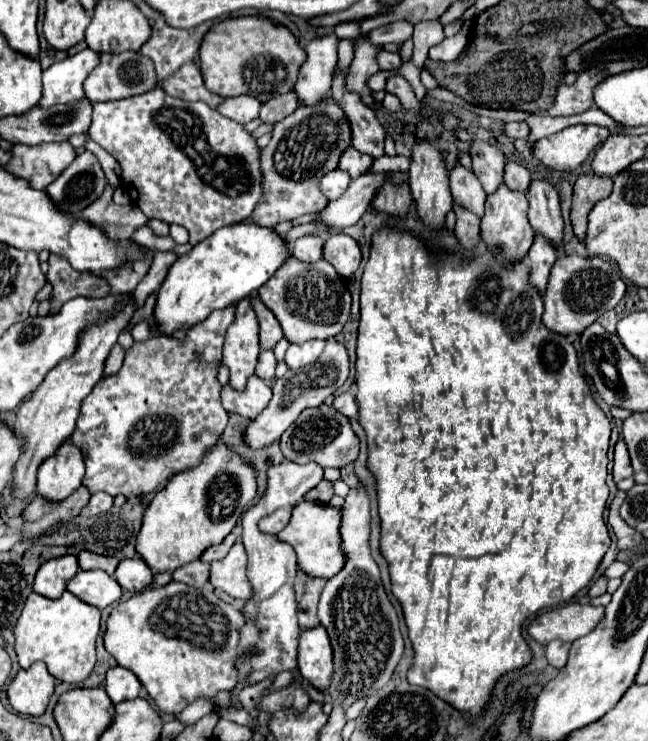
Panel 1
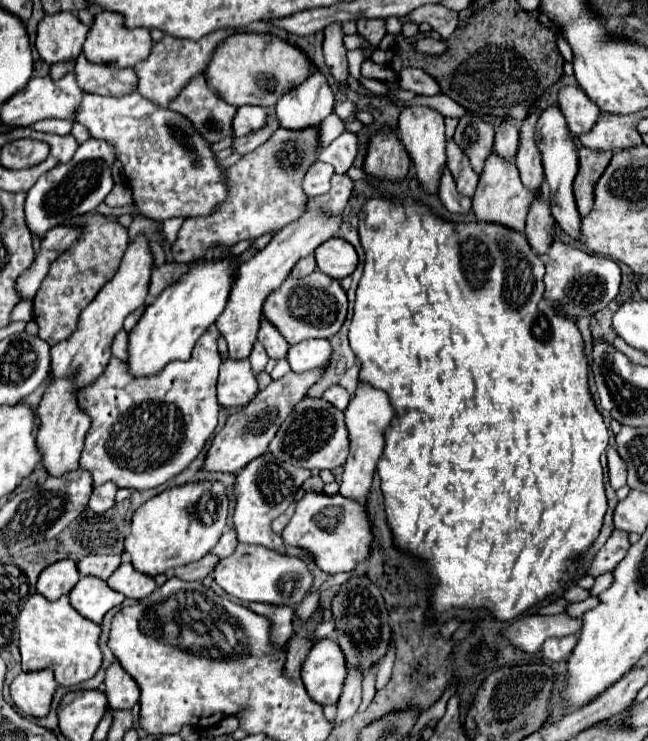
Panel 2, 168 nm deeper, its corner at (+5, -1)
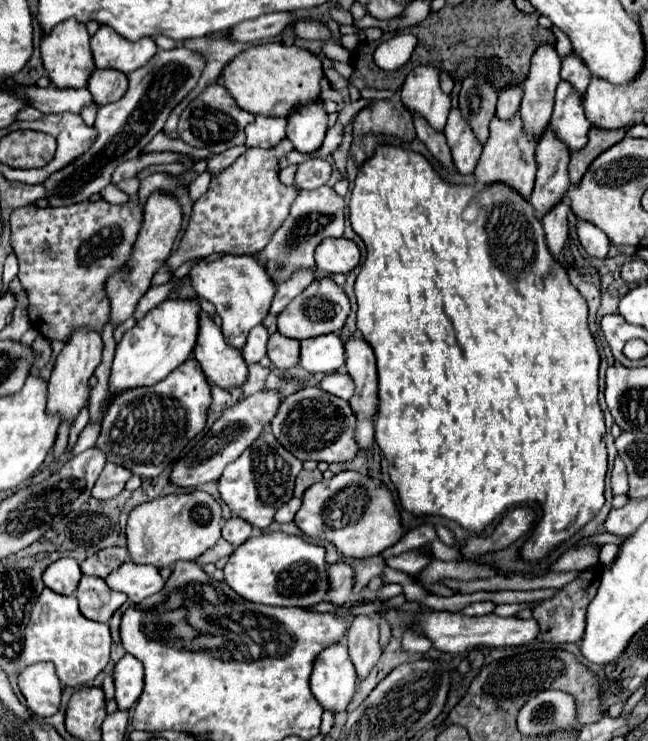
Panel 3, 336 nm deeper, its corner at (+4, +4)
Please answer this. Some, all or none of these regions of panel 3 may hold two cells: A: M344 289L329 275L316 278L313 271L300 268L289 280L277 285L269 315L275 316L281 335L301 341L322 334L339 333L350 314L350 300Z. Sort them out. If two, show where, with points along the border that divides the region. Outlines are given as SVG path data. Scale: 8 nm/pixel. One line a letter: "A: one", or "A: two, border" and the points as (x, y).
A: two, border (316, 278), (295, 296), (275, 316)

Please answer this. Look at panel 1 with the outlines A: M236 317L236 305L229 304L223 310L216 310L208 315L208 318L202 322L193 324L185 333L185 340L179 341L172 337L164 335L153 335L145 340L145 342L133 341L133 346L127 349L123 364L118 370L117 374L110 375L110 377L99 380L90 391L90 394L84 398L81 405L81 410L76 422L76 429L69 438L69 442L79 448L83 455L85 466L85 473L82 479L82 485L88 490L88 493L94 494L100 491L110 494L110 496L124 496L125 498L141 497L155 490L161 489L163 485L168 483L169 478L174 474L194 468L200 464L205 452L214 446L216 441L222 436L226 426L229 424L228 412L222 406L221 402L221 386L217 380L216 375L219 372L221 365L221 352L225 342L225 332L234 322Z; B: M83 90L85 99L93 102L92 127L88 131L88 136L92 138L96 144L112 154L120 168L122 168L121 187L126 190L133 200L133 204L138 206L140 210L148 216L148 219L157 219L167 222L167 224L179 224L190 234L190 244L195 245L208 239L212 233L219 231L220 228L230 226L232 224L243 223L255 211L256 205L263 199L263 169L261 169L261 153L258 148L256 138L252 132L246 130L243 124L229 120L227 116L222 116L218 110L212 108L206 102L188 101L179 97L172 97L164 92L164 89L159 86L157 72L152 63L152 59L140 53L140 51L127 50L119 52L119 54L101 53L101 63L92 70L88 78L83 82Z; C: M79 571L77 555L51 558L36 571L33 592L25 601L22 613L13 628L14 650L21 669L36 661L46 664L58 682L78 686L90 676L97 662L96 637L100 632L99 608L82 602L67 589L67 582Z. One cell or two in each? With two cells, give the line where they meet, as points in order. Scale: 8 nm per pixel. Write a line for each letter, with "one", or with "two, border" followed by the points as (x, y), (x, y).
A: one
B: two, border (158, 85), (143, 93), (109, 101), (99, 101), (93, 104)
C: two, border (67, 589), (54, 598), (46, 597), (33, 591)

